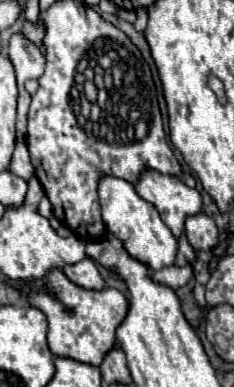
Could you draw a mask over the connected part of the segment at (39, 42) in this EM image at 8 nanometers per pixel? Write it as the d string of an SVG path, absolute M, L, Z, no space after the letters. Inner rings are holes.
M24 23L22 33L26 35L28 41L32 41L36 47L40 47L44 55L44 25L42 23Z

